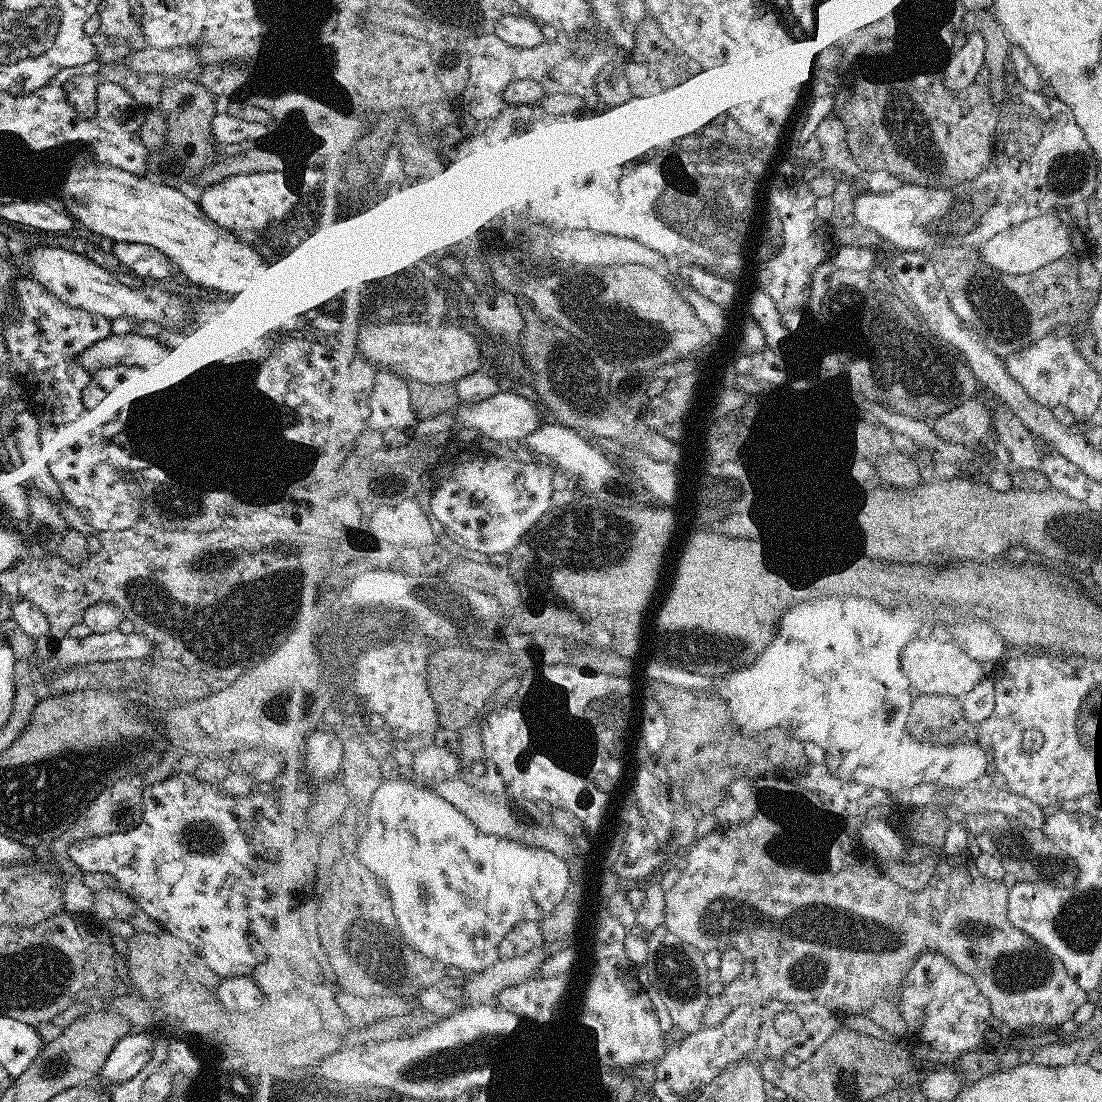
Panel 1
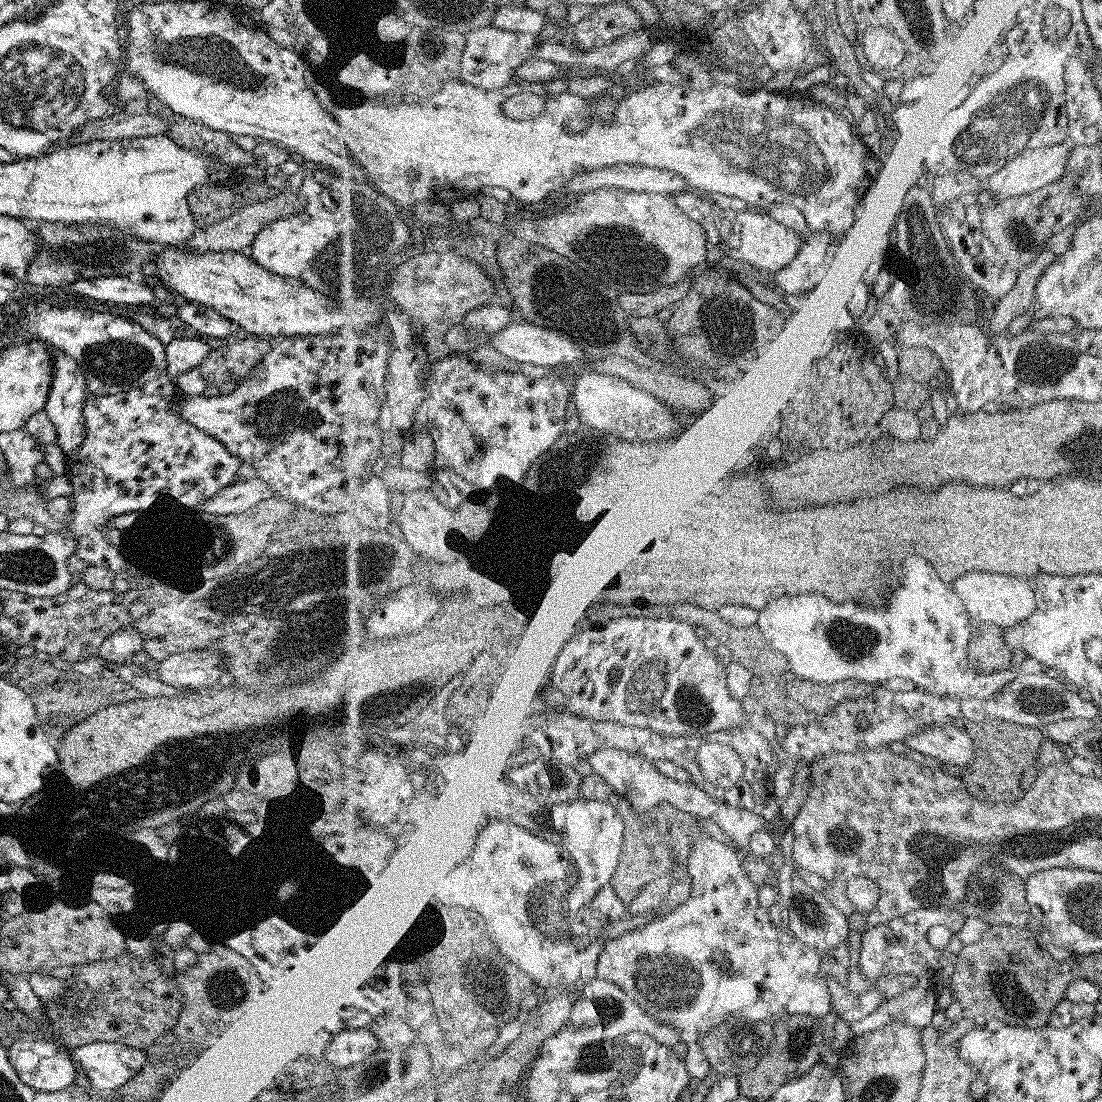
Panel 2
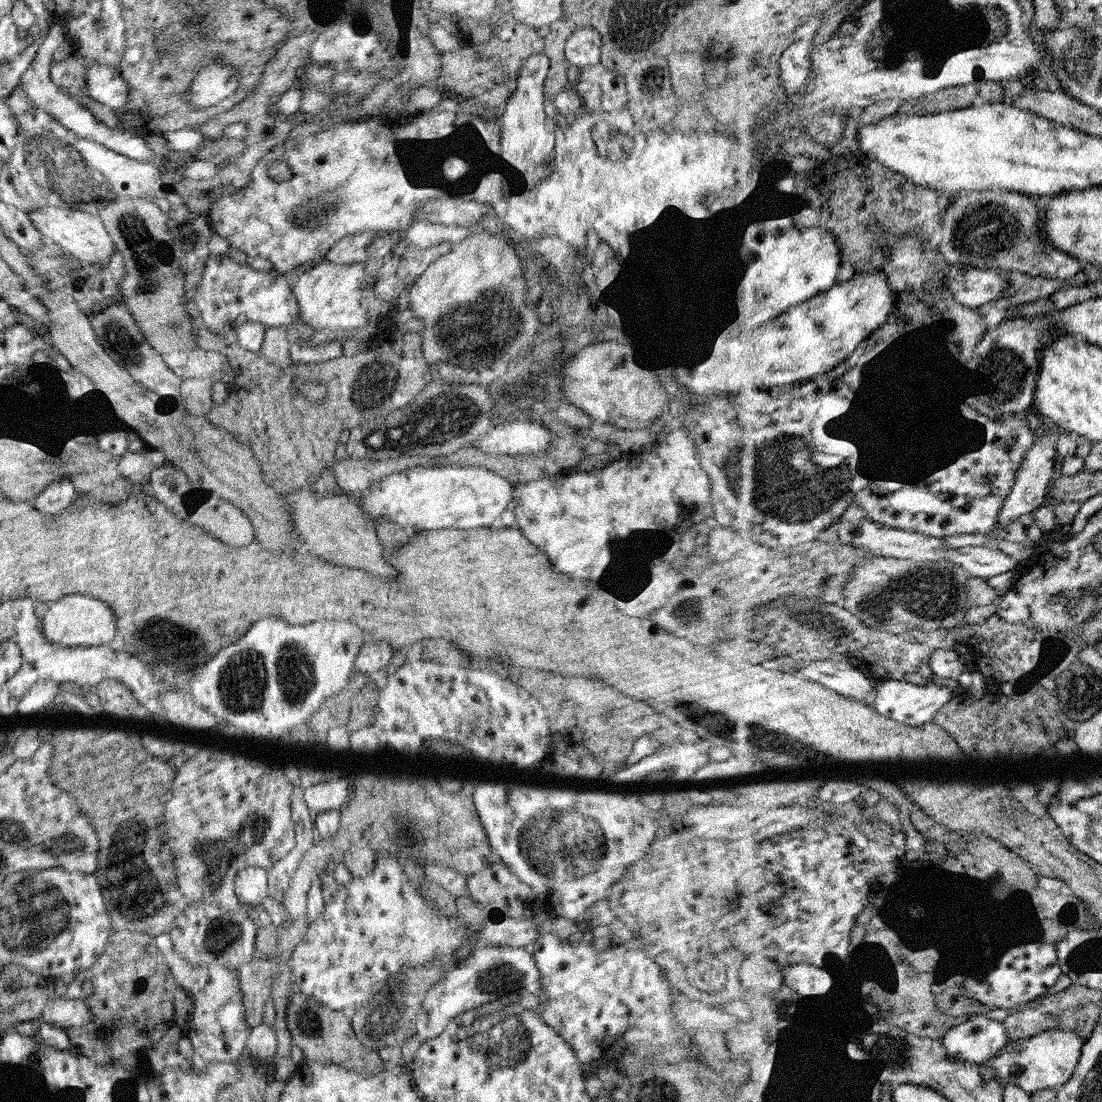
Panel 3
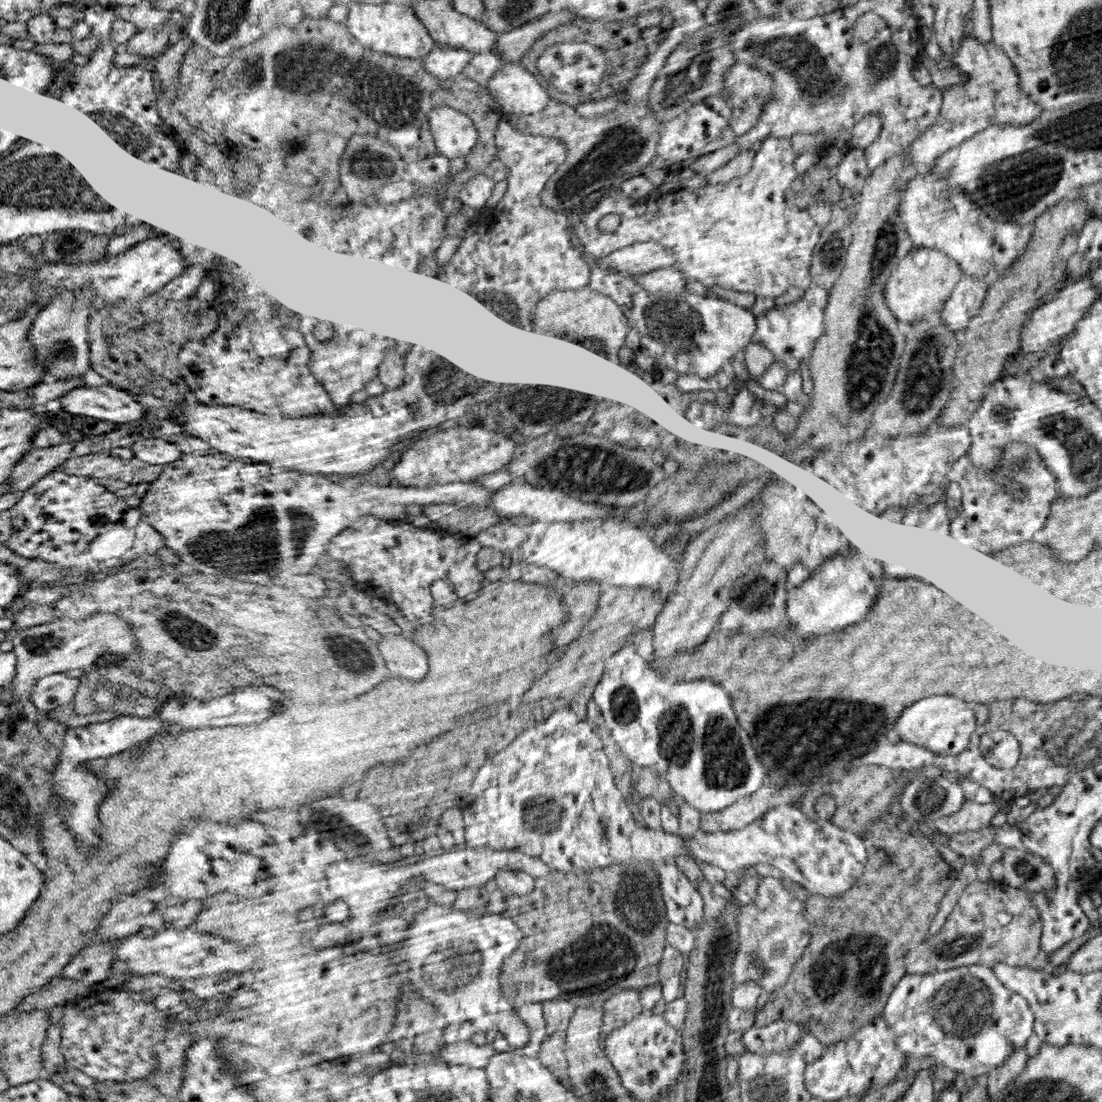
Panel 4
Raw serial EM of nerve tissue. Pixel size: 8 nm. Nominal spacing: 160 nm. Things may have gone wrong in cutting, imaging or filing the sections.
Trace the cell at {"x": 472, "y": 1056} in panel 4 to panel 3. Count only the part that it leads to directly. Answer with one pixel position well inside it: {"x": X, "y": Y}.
{"x": 506, "y": 933}

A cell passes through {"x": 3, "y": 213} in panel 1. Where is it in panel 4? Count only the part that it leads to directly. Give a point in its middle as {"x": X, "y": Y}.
{"x": 110, "y": 404}

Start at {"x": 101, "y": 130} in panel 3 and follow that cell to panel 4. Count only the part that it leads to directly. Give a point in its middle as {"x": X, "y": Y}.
{"x": 994, "y": 95}

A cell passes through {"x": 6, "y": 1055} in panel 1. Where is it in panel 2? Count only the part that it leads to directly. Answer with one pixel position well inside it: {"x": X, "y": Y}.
{"x": 107, "y": 1064}

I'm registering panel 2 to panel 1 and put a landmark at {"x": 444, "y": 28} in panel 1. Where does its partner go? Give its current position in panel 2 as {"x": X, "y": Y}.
{"x": 427, "y": 19}

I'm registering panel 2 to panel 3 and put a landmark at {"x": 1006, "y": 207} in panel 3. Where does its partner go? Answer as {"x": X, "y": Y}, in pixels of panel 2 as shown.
{"x": 119, "y": 222}

